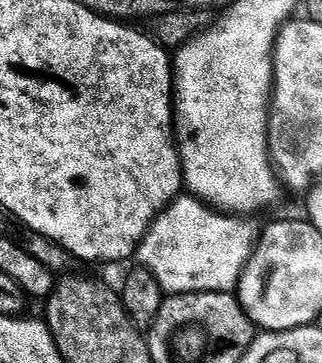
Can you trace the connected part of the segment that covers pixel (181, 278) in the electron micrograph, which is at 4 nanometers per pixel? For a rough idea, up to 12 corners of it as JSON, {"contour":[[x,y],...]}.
{"contour":[[185,193],[136,258],[169,295],[232,292],[259,239]]}

